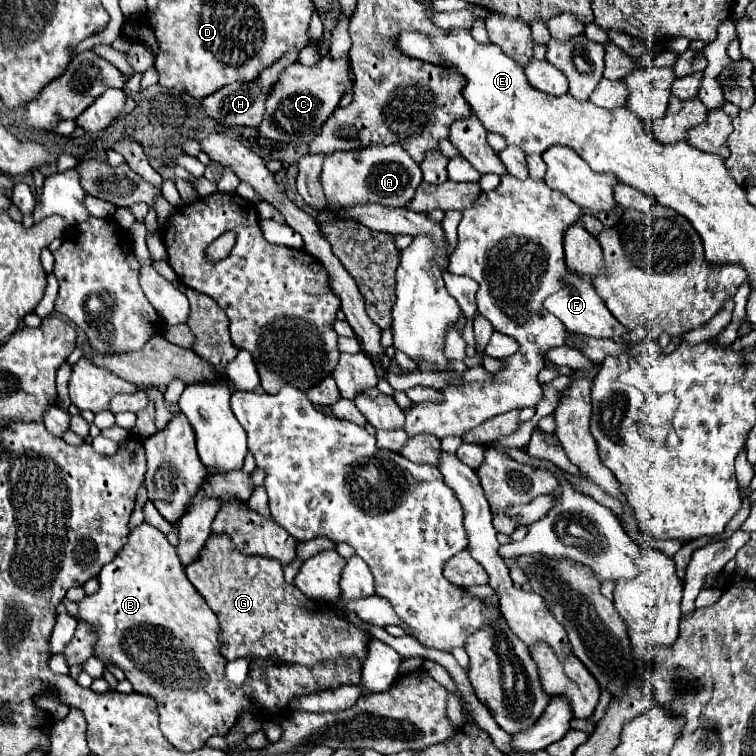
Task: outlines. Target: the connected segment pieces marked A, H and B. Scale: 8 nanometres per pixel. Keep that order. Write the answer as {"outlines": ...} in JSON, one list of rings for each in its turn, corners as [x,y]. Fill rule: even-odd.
{"outlines":[[[[398,143],[394,145],[370,145],[354,151],[328,153],[322,167],[322,185],[326,195],[326,211],[338,213],[342,207],[356,203],[380,203],[390,207],[404,207],[416,187],[422,183],[422,169]]],[[[286,53],[284,57],[280,57],[274,65],[270,65],[268,69],[264,69],[258,79],[254,81],[244,81],[244,83],[230,83],[222,89],[218,89],[218,93],[212,93],[210,97],[206,97],[202,103],[204,103],[204,111],[214,117],[216,121],[222,121],[222,123],[228,123],[228,125],[248,125],[248,127],[258,127],[260,121],[262,121],[262,113],[264,113],[264,103],[266,99],[270,97],[272,93],[272,87],[274,83],[278,81],[280,73],[298,61],[298,55],[300,53]]],[[[148,523],[130,531],[128,543],[114,561],[102,567],[98,581],[100,589],[78,601],[76,619],[94,629],[94,655],[106,667],[120,667],[136,693],[156,699],[160,729],[180,751],[196,751],[204,747],[208,737],[226,735],[240,711],[260,711],[264,717],[274,717],[288,711],[292,697],[326,689],[332,683],[358,685],[360,681],[358,661],[320,663],[314,669],[258,661],[250,667],[244,687],[230,685],[224,679],[226,659],[220,653],[220,627],[214,611],[188,581],[166,535]]]]}

